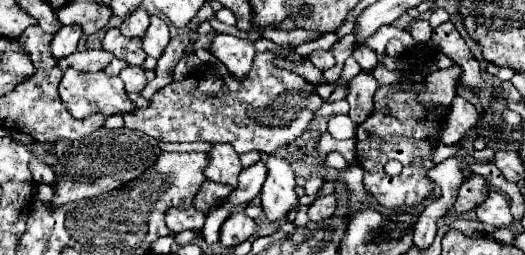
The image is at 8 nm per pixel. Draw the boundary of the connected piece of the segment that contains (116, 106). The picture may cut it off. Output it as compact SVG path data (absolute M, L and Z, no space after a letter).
M67 68L63 74L63 80L59 84L59 96L61 96L61 102L65 104L65 108L75 118L85 118L97 110L101 110L105 116L135 110L135 104L127 98L123 80L119 76L107 76L103 70L101 72L73 72L73 68Z

